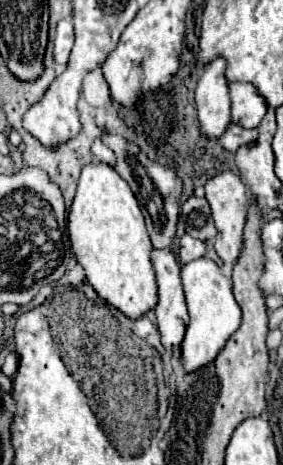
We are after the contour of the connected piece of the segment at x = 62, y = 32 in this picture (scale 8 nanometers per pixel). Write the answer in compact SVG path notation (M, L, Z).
M69 18L59 20L57 24L57 34L55 34L55 44L53 44L53 56L57 64L65 64L69 60L69 52L73 48L73 24Z

